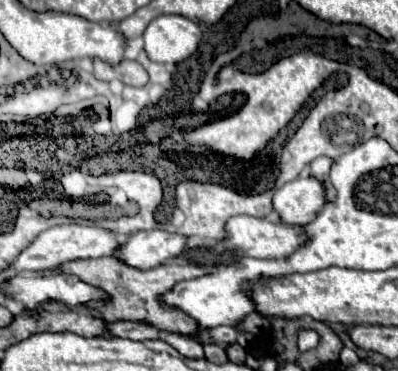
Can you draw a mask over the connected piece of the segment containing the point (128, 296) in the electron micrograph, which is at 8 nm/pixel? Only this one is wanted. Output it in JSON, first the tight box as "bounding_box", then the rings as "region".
{"bounding_box":[57,257,207,335],"region":[[[101,257],[101,259],[77,259],[71,263],[65,263],[57,271],[71,271],[71,275],[79,275],[79,279],[83,279],[85,283],[91,283],[93,287],[103,287],[103,291],[107,291],[107,295],[111,295],[111,299],[107,299],[107,303],[91,303],[91,307],[85,307],[95,317],[105,319],[107,323],[127,319],[127,321],[153,323],[155,327],[167,329],[171,333],[179,331],[179,333],[189,335],[189,333],[197,331],[197,325],[185,313],[161,307],[155,301],[155,297],[165,293],[169,287],[173,287],[175,283],[183,281],[183,279],[195,279],[195,277],[205,275],[207,273],[205,267],[199,267],[199,265],[181,267],[177,263],[165,263],[165,265],[159,265],[153,269],[133,269],[117,257]]]}

